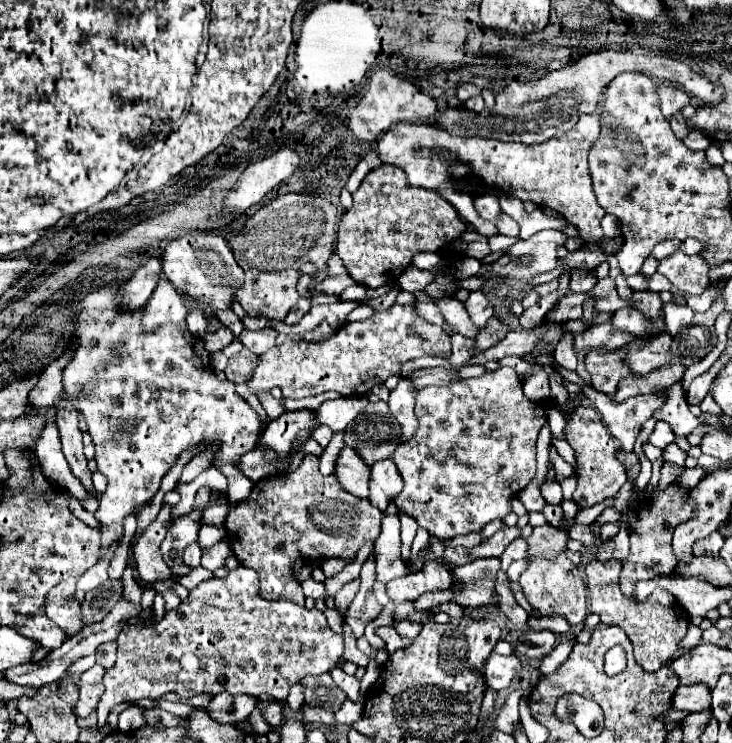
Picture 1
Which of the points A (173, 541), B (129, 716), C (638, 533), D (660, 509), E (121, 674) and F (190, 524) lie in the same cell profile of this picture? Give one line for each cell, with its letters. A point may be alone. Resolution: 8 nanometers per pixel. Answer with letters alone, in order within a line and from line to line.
A F
B
C D
E

